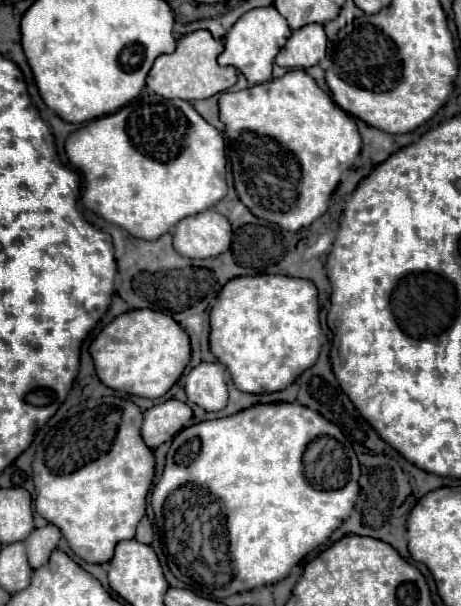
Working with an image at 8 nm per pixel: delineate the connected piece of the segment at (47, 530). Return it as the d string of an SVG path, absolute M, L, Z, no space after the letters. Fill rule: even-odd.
M46 524L42 528L32 530L32 534L24 540L28 550L28 562L32 568L40 568L40 564L48 562L48 556L60 542L60 528L54 524Z

